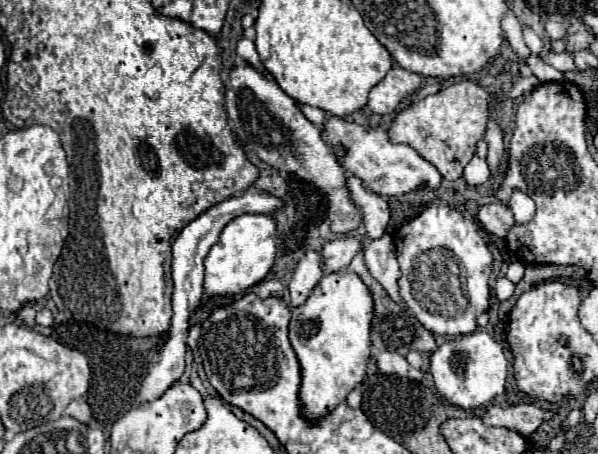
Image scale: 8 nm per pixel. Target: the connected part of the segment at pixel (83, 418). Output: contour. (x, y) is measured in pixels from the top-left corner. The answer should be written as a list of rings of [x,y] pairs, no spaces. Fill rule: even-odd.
[[[76,398],[76,400],[72,400],[72,402],[66,406],[64,414],[72,416],[72,418],[76,418],[78,422],[84,422],[84,424],[86,424],[86,422],[92,418],[90,406],[88,406],[88,402],[86,402],[84,398]]]

